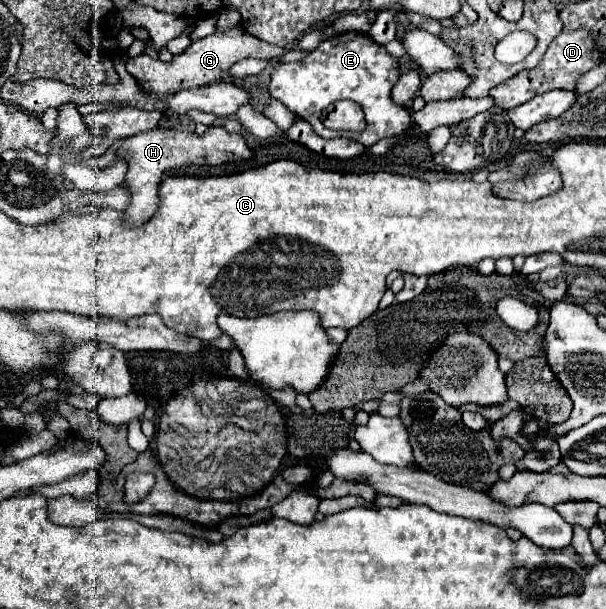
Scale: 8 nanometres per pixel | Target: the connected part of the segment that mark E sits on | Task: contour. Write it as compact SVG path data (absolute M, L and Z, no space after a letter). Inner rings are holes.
M346 32L322 42L316 50L308 54L308 58L300 62L278 62L270 80L270 94L278 102L282 102L294 116L308 120L314 132L322 138L346 136L360 144L376 144L382 138L400 136L404 130L408 130L412 120L410 110L394 104L390 98L390 90L396 84L398 76L398 58L388 56L384 48L376 44L370 36L360 32ZM336 100L354 100L362 108L366 120L366 128L362 132L336 132L322 126L322 110Z

